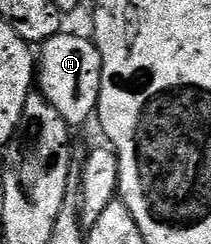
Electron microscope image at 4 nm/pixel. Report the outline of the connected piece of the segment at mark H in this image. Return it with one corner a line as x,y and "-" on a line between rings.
63,32
55,36
52,40
41,43
40,50
42,50
42,58
40,54
40,61
36,66
36,82
40,87
40,93
47,98
48,101
56,108
56,112
60,112
60,116
64,116
64,120
68,123
71,128
78,128
82,126
86,121
93,119
95,117
96,111
98,109
98,97
100,96
100,84
102,83
102,57
98,51
97,46
94,45
93,41
89,37
81,38
78,34
69,34
69,32

